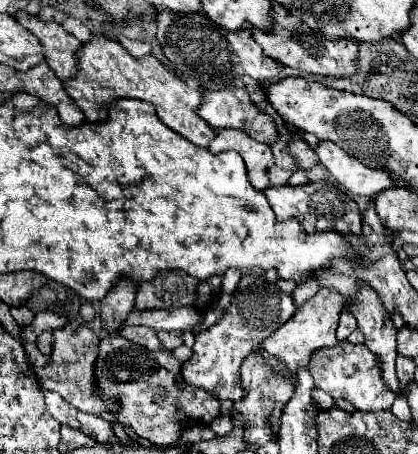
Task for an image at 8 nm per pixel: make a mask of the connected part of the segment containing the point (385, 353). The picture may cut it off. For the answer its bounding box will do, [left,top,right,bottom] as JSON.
[351,285,401,397]

